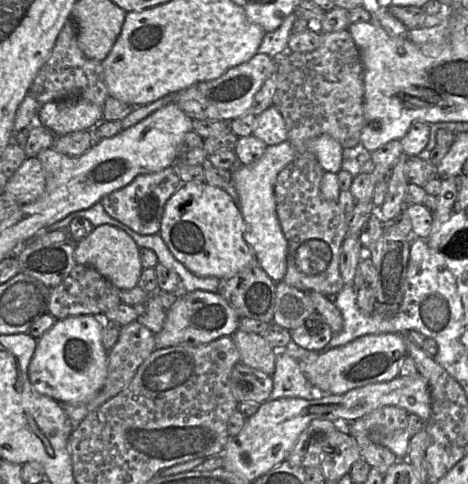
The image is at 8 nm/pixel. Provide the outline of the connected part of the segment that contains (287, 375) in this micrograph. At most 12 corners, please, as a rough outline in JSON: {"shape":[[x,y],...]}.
{"shape":[[276,351],[269,400],[311,400],[325,395],[313,387],[298,361]]}

